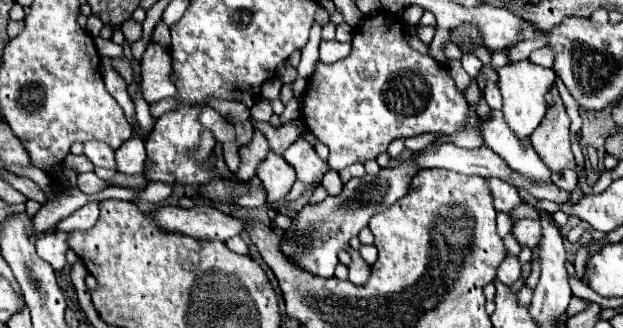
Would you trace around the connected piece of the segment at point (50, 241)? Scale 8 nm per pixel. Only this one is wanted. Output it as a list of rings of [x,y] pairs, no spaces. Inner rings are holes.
[[[48,232],[36,240],[38,256],[48,262],[54,270],[62,270],[66,266],[66,252],[68,252],[68,232]]]

